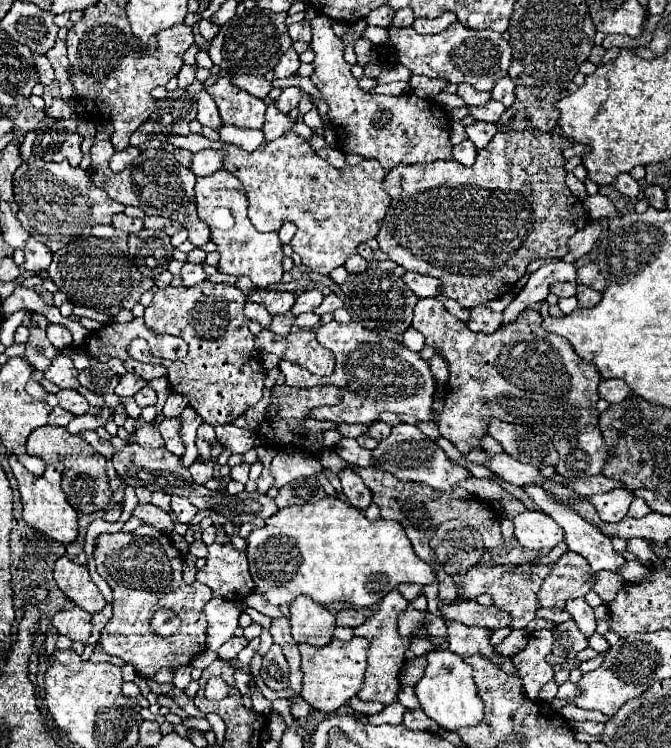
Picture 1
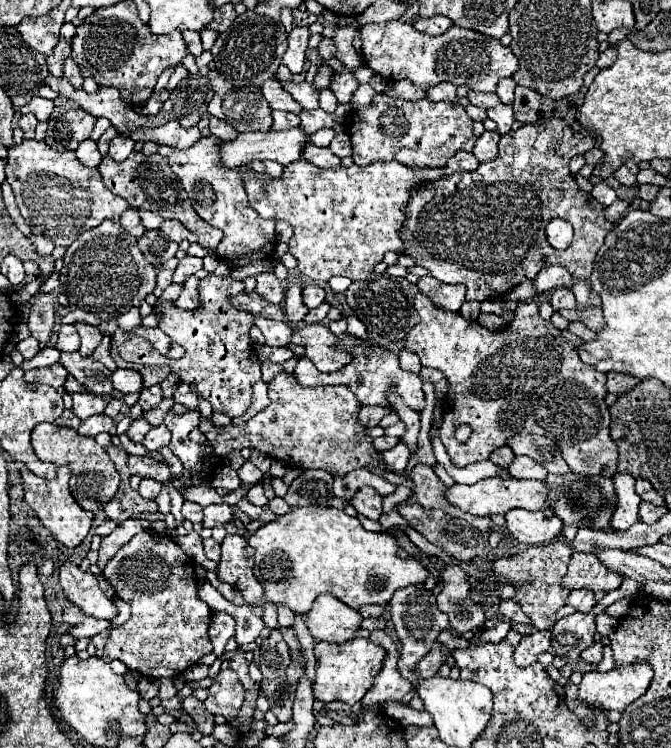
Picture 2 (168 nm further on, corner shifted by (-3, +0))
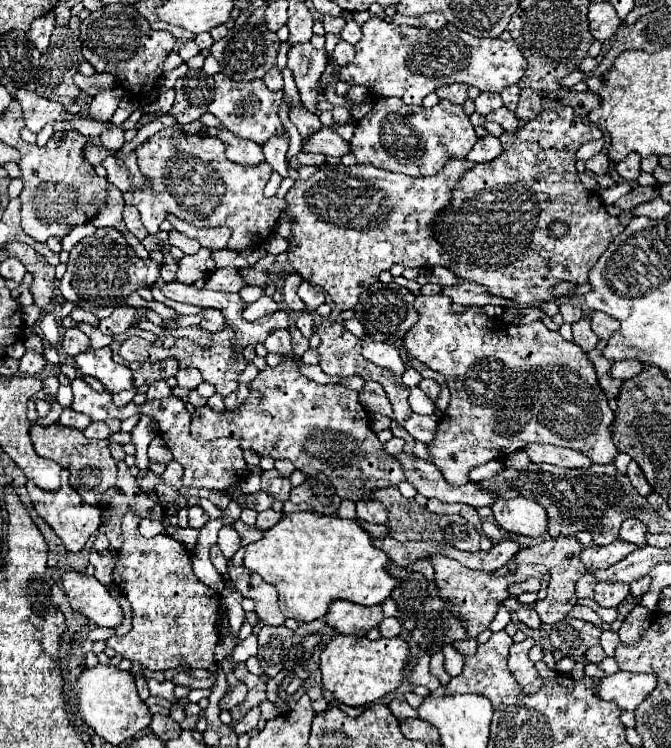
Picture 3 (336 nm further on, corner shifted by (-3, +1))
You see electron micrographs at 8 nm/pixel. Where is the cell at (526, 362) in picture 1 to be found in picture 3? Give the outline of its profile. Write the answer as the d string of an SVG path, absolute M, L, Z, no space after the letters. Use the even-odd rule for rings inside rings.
M418 295L414 307L418 311L418 323L404 337L406 351L432 371L444 375L452 395L450 407L434 433L434 445L428 445L432 463L450 485L464 485L470 481L470 471L474 467L492 459L504 459L504 455L528 443L570 447L588 455L592 463L614 463L618 453L610 433L614 411L598 385L594 365L574 341L564 341L560 333L552 333L540 319L528 325L508 325L502 323L500 317L488 317L478 305L470 305L466 311L456 313L452 311L452 299L446 295Z

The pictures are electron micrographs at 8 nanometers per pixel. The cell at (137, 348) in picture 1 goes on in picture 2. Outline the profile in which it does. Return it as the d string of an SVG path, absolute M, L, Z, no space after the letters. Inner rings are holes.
M210 274L198 284L198 310L182 310L170 300L162 300L154 306L160 330L186 350L184 358L166 360L166 356L162 356L146 338L140 336L120 344L120 356L132 364L168 364L172 372L176 372L182 382L190 382L198 396L208 400L216 412L222 412L230 418L242 416L252 404L252 386L262 376L256 350L250 342L250 326L254 324L254 316L230 306L230 298L238 292L244 292L244 282L232 280L230 276Z

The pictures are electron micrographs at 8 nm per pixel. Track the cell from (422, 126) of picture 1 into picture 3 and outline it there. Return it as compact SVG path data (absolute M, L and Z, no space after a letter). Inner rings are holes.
M390 97L376 101L372 111L358 123L350 145L358 163L410 177L430 177L438 173L448 159L464 159L476 141L474 125L460 105L440 101L432 109L424 109Z

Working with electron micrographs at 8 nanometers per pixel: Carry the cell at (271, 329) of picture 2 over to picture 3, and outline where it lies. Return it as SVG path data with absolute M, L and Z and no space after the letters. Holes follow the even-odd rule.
M278 329L272 331L268 335L268 339L264 341L266 351L270 353L280 353L284 359L282 363L278 363L274 369L264 369L260 371L252 381L250 381L250 397L236 409L236 411L214 411L208 405L198 407L192 415L190 421L190 433L194 439L198 441L212 441L212 439L220 439L220 437L236 437L242 439L242 449L250 449L254 453L258 453L260 457L268 455L274 459L288 459L294 463L294 467L298 471L304 471L308 477L314 477L318 473L326 475L330 481L334 481L338 487L338 491L344 491L344 499L350 501L360 501L360 491L362 489L382 489L390 483L400 483L400 481L408 481L410 485L414 485L418 489L418 493L422 493L424 497L436 497L444 503L466 503L470 507L490 507L498 497L482 491L478 483L466 483L462 487L452 487L450 483L446 483L446 479L442 477L442 473L434 467L434 463L424 461L412 453L402 453L402 455L388 455L382 447L382 443L378 441L376 433L370 427L370 415L364 409L364 405L358 401L358 393L354 389L346 389L344 385L320 385L314 383L310 379L306 379L300 371L298 371L298 363L296 363L296 355L292 351L290 345L290 333L288 329Z

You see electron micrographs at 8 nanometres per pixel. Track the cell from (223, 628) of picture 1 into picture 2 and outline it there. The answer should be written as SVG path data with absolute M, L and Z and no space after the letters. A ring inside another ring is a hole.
M310 506L310 508L292 508L288 514L264 524L260 530L256 530L248 544L256 550L254 558L254 576L264 588L264 600L274 604L286 604L296 614L306 614L316 596L322 592L330 592L340 602L348 604L350 608L360 608L366 604L388 604L396 590L408 586L408 584L424 584L430 576L430 572L414 558L400 558L398 550L398 538L390 532L368 532L362 528L360 520L356 516L348 516L344 510L338 508L322 508L322 506Z

